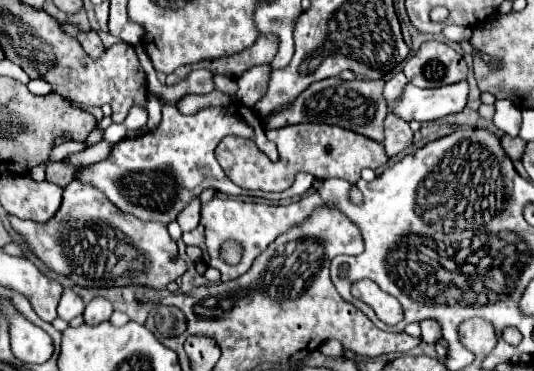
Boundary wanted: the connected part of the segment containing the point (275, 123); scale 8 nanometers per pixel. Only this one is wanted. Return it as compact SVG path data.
M326 78L320 82L314 82L308 90L304 90L292 108L288 108L284 114L266 116L264 126L266 128L282 128L288 124L300 124L300 122L322 122L322 124L334 124L346 130L352 130L356 134L368 136L376 142L384 140L384 128L382 122L386 118L386 100L382 96L384 80L352 80L344 82L340 78Z

